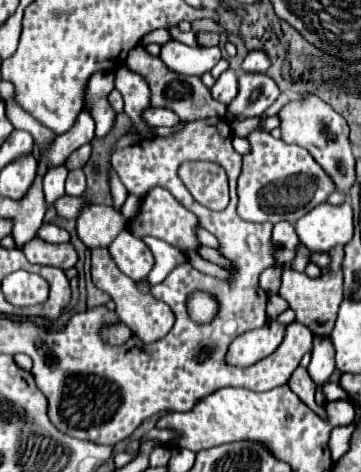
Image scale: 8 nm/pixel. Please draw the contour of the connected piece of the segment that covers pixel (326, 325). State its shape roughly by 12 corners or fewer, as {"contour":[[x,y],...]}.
{"contour":[[340,245],[330,273],[284,269],[280,297],[314,335],[330,335],[342,301]]}

